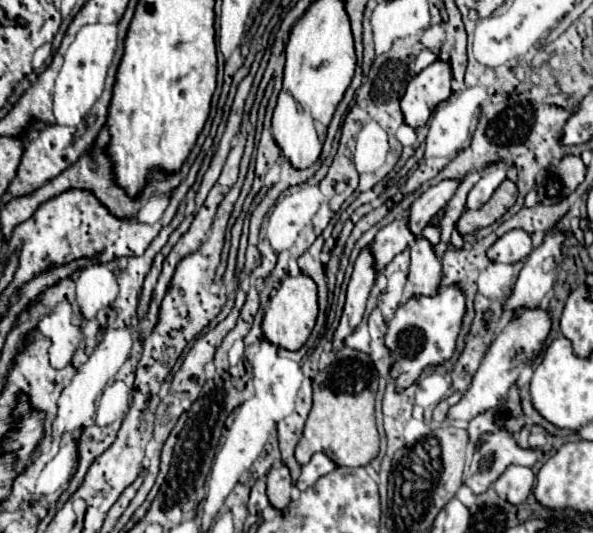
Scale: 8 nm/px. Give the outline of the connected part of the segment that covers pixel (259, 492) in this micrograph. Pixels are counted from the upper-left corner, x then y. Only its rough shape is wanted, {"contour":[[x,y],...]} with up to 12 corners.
{"contour":[[256,481],[250,499],[248,511],[258,515],[268,505],[266,483]]}

